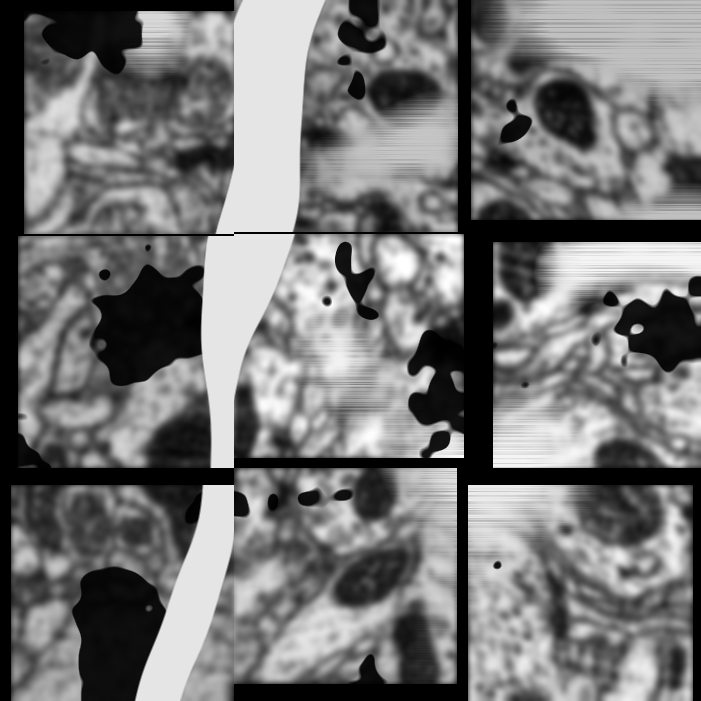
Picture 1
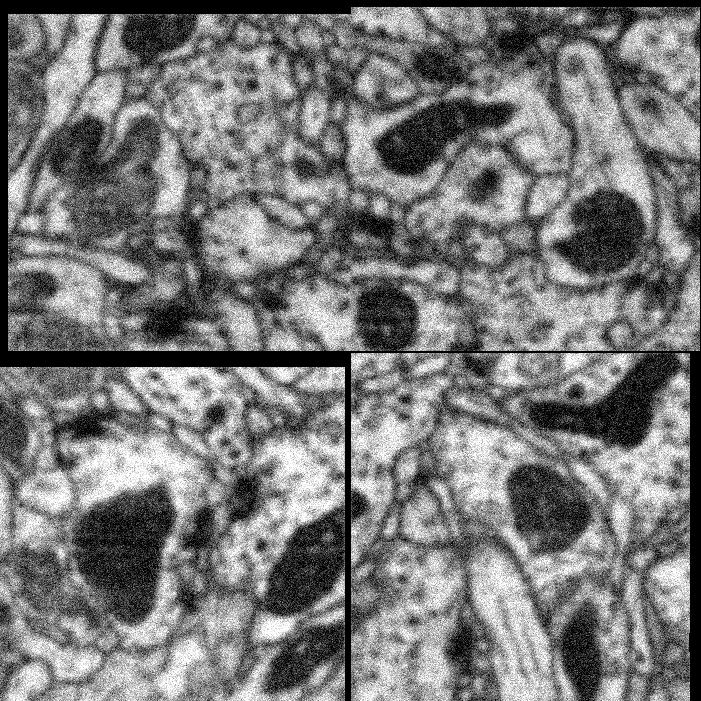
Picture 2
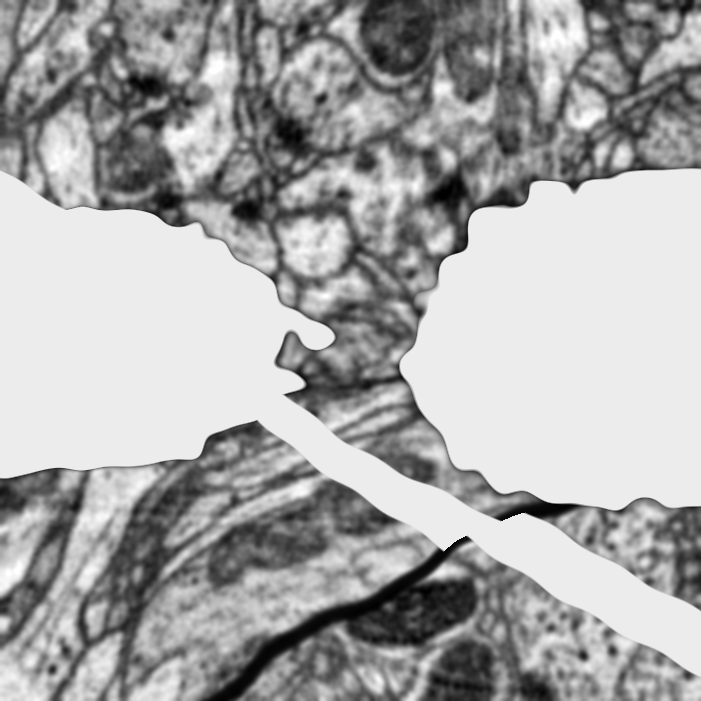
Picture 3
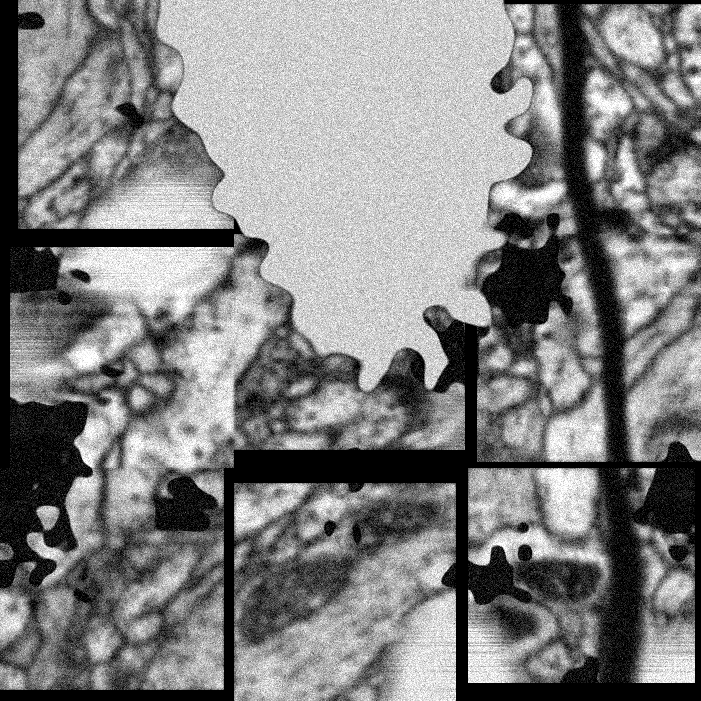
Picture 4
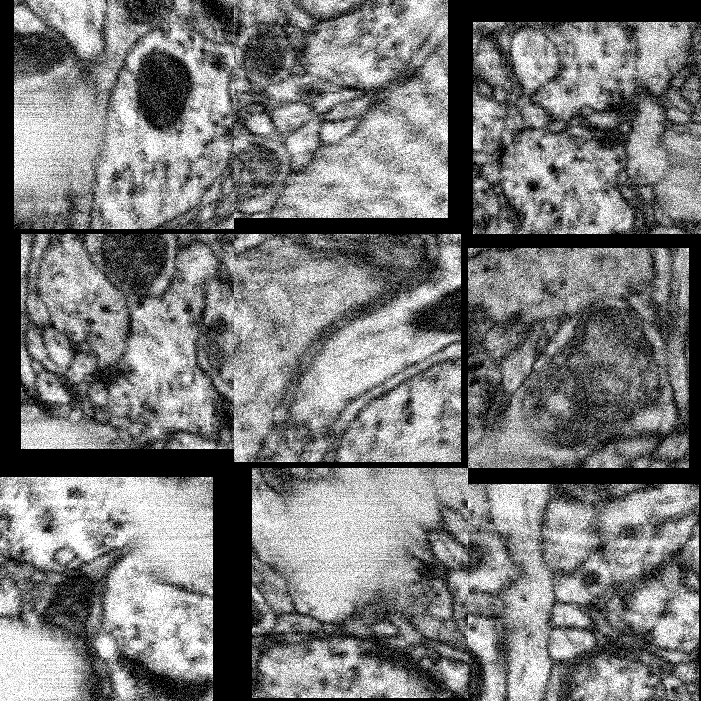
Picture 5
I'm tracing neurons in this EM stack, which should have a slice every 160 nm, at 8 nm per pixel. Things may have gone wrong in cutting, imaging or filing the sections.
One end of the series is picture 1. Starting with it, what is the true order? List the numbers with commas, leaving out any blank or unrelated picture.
1, 2, 5, 4, 3

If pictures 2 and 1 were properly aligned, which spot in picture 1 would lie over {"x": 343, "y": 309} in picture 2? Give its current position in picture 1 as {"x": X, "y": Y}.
{"x": 445, "y": 225}

